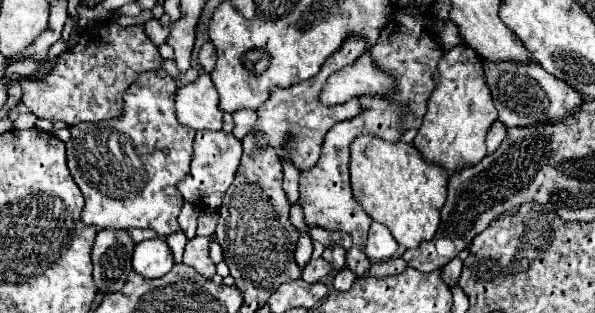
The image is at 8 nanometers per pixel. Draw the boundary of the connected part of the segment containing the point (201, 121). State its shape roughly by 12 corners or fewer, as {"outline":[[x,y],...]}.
{"outline":[[208,73],[176,91],[176,115],[192,129],[222,129]]}

